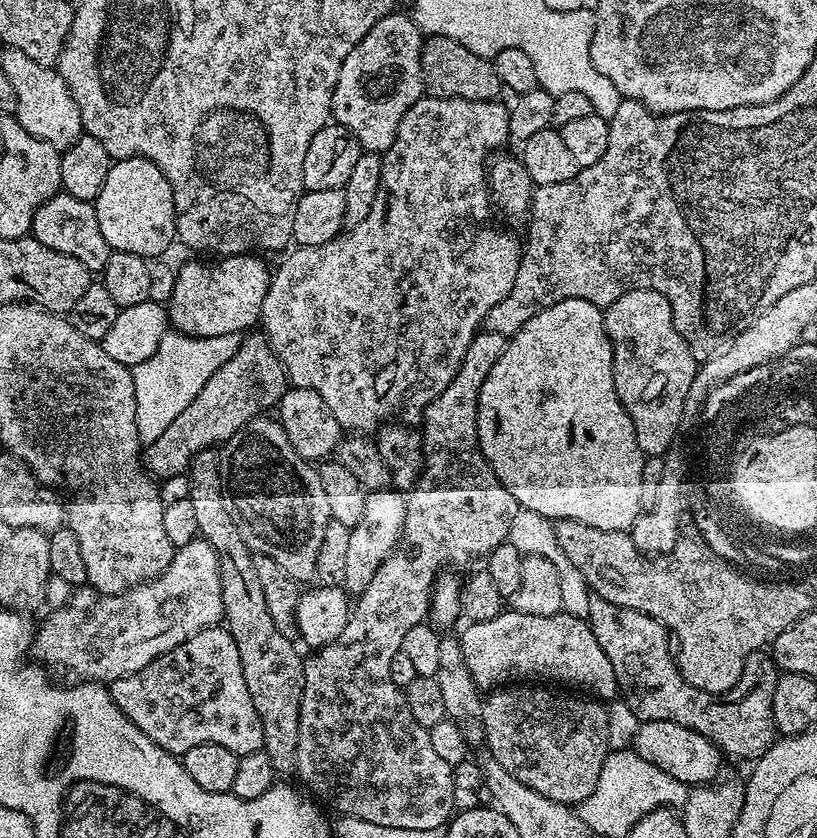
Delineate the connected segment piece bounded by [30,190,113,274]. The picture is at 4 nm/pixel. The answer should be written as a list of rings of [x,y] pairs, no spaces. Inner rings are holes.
[[[63,190],[57,192],[42,206],[38,206],[32,219],[30,235],[38,242],[42,242],[42,246],[50,246],[50,250],[58,250],[58,254],[70,254],[70,258],[78,258],[78,262],[82,262],[82,266],[86,266],[86,270],[93,274],[103,273],[113,251],[106,238],[102,238],[102,226],[98,226],[95,203],[74,198]]]

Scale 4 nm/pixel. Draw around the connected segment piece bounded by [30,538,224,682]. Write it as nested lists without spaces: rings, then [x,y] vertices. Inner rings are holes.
[[[203,538],[191,540],[173,551],[170,566],[153,580],[119,596],[104,596],[91,586],[80,586],[67,604],[47,615],[35,629],[30,652],[49,673],[68,675],[64,677],[76,682],[126,678],[198,634],[198,630],[224,620],[216,551]]]

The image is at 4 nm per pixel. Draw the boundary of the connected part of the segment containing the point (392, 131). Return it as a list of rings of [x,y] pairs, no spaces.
[[[393,10],[384,16],[350,50],[332,95],[331,119],[346,126],[354,138],[358,138],[365,152],[387,152],[398,134],[398,122],[425,95],[422,78],[422,46],[425,37],[411,15],[403,16],[400,10]]]

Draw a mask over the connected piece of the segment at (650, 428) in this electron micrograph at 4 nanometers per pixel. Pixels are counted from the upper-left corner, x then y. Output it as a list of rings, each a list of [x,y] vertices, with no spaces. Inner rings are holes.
[[[630,290],[603,309],[603,314],[604,329],[612,343],[612,369],[616,393],[636,428],[640,451],[645,457],[664,456],[676,432],[682,427],[684,407],[691,392],[691,384],[697,376],[698,361],[693,358],[690,346],[674,326],[670,302],[666,302],[666,298],[658,294],[658,290]]]

